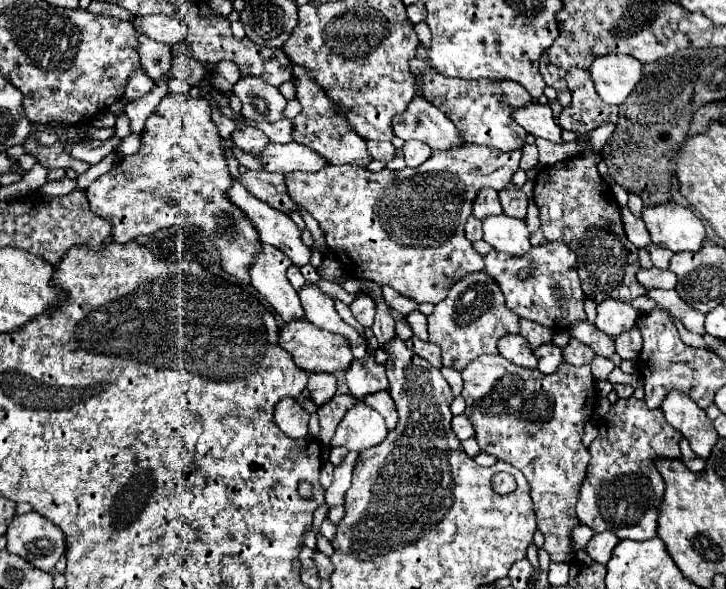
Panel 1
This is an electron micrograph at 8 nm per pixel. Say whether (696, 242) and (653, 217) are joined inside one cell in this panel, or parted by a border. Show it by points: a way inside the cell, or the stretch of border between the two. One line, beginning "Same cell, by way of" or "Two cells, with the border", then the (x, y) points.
Same cell, by way of (676, 226)

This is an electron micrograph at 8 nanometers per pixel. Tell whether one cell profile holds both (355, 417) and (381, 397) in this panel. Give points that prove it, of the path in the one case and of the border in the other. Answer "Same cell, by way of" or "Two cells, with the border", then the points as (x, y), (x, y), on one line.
Two cells, with the border (363, 399), (363, 401), (366, 404), (369, 404), (370, 406), (372, 406), (372, 408), (375, 408), (384, 417), (387, 429), (389, 431)

